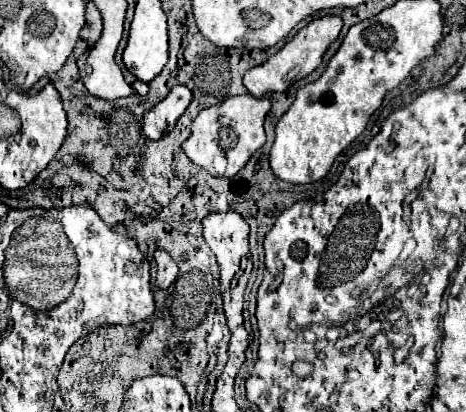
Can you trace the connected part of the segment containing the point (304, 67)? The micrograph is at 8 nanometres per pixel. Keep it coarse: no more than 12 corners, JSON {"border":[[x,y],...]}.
{"border":[[339,16],[313,20],[275,56],[251,68],[257,98],[285,92],[323,62]]}

